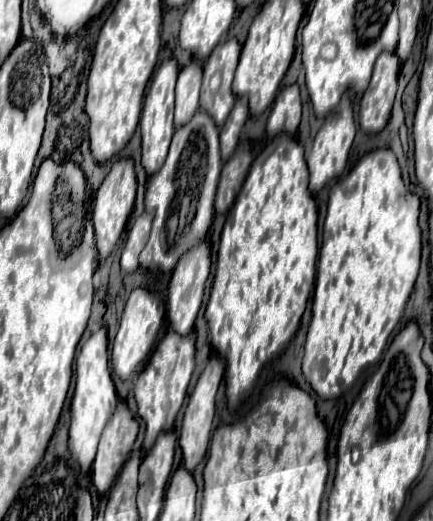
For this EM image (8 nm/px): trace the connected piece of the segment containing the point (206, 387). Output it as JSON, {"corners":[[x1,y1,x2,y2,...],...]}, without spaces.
{"corners":[[213,354,209,358,205,370,199,376,199,380,195,384,195,390,189,396,185,416,183,416,183,426,181,426,181,438,179,438,179,446,183,450,183,466,189,472,193,472,193,468,201,462,201,458,207,452,211,430,213,430,213,418,215,418,215,394,217,394,221,378,223,378,223,372,225,372,225,362,217,354]]}

